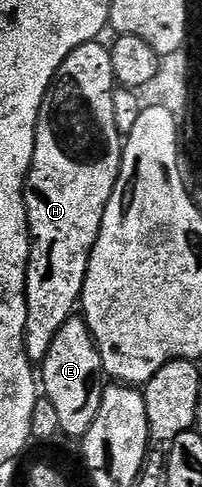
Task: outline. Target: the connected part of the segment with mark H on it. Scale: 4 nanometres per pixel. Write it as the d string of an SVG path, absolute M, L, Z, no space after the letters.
M100 41L82 42L63 59L53 83L49 85L47 105L37 124L37 143L33 164L29 167L25 195L25 211L29 214L29 269L25 272L25 298L27 299L27 328L25 351L34 364L44 362L59 328L74 317L85 290L85 277L89 271L89 258L97 243L103 224L103 212L115 192L121 171L123 130L118 123L116 104L113 103L115 77L110 47Z

